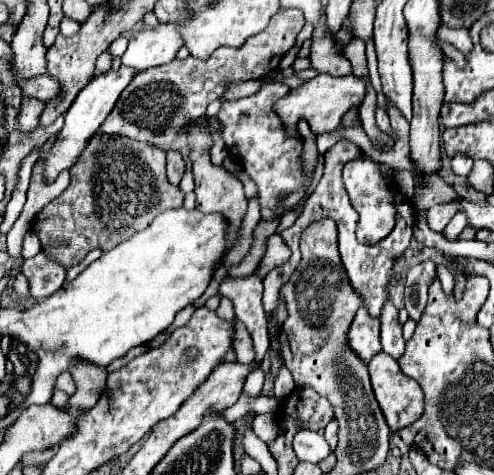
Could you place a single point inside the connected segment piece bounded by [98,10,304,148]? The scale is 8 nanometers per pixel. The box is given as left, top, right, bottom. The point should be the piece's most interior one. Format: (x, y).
(159, 102)

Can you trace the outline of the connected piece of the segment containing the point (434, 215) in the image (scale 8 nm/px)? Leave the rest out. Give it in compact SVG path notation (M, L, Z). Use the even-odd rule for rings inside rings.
M438 204L438 206L432 206L426 214L426 220L428 220L428 228L432 232L442 232L446 228L446 224L450 222L450 218L458 212L458 204Z

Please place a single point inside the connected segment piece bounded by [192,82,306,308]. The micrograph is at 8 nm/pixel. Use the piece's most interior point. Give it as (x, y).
(251, 132)

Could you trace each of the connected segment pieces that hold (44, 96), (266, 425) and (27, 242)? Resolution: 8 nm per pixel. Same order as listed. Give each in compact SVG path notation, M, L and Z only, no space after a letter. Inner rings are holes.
M36 76L32 80L18 82L18 84L26 94L30 94L38 100L44 100L44 102L48 102L48 100L52 100L52 96L60 94L60 82L52 76Z
M269 413L256 415L252 423L253 431L267 445L276 438L278 420Z
M28 230L26 236L24 236L24 242L22 242L22 256L24 256L24 258L32 258L32 256L36 256L40 250L42 250L42 248L40 248L40 240L36 240L34 232Z

